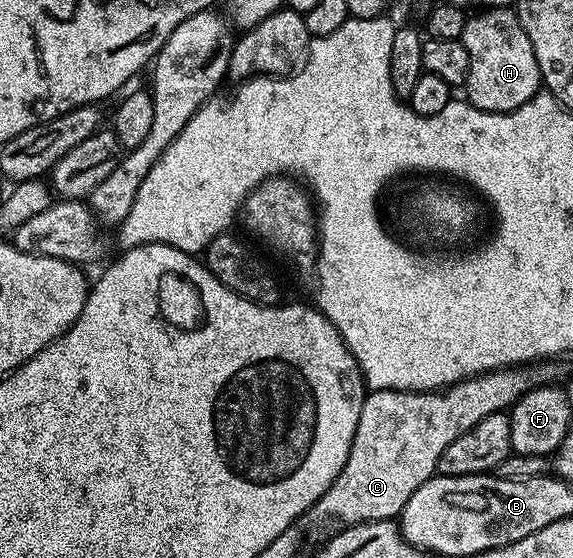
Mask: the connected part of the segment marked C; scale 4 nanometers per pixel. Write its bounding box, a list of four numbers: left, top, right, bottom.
[309,367,535,525]

